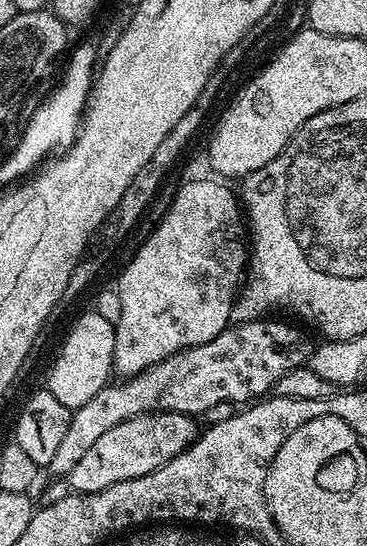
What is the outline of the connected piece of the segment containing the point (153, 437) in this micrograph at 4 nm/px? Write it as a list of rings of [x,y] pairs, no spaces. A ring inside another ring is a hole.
[[[156,411],[142,413],[117,423],[117,427],[109,427],[109,431],[105,431],[105,435],[101,435],[89,451],[85,451],[85,456],[79,460],[77,467],[73,467],[73,471],[67,473],[65,480],[52,480],[52,485],[43,493],[42,504],[52,505],[65,499],[69,489],[72,493],[105,491],[105,487],[113,487],[113,483],[125,483],[125,479],[137,479],[157,471],[157,467],[165,467],[169,459],[185,452],[199,436],[201,429],[195,426],[195,421],[190,413]]]

